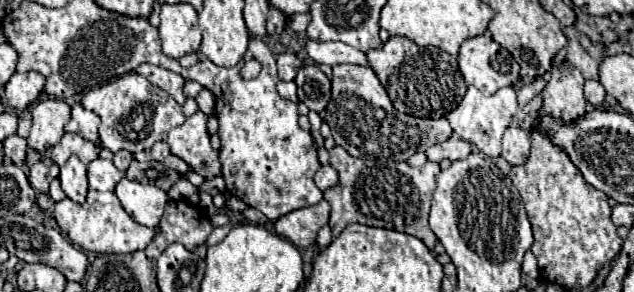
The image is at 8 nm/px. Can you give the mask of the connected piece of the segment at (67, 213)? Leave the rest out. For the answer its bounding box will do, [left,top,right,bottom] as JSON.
[54,193,160,253]

